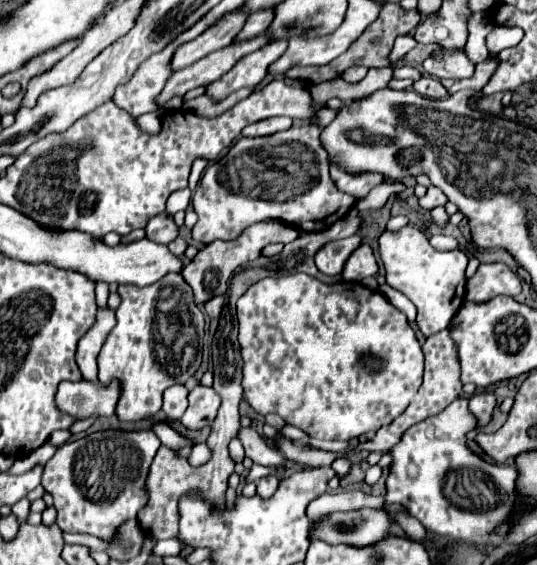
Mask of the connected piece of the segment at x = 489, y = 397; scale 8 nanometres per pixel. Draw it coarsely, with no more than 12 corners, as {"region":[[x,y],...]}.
{"region":[[476,393],[468,409],[476,417],[476,429],[490,423],[496,395]]}

